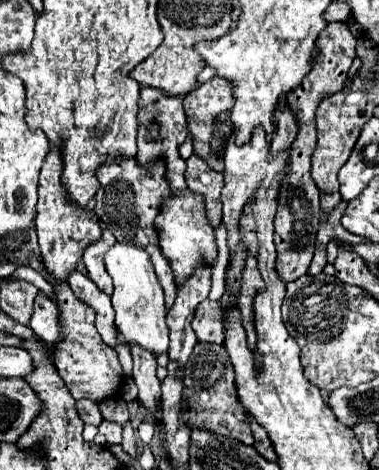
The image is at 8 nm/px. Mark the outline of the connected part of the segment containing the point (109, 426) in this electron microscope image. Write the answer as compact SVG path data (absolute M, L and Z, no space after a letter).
M104 419L98 426L98 431L105 436L107 444L110 444L106 446L121 444L123 431L121 425Z

